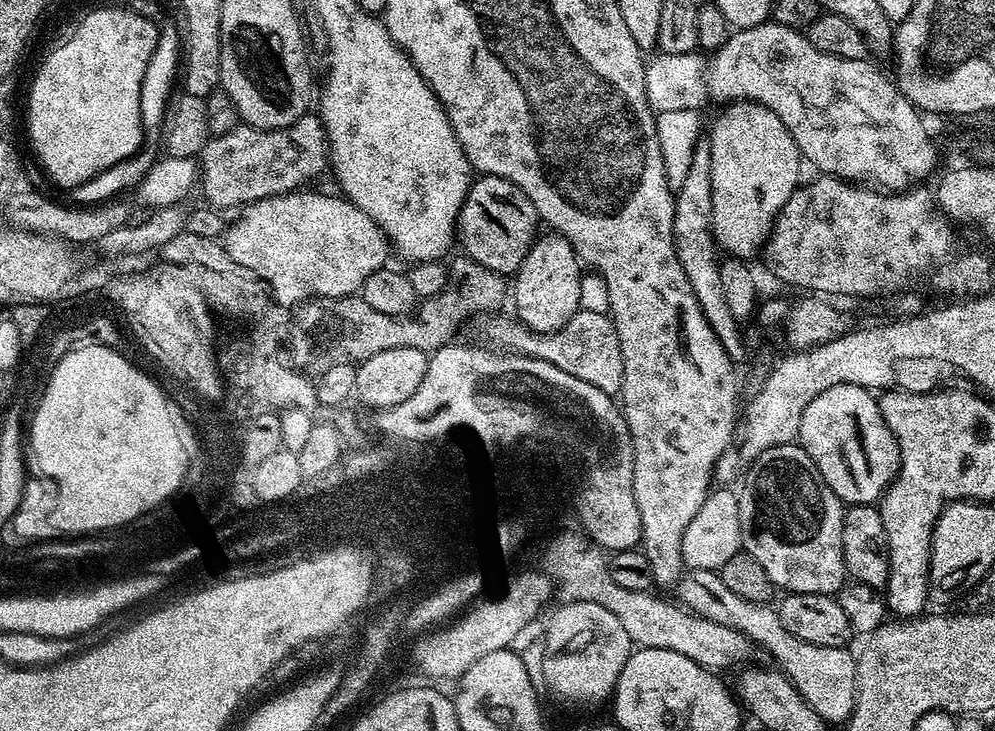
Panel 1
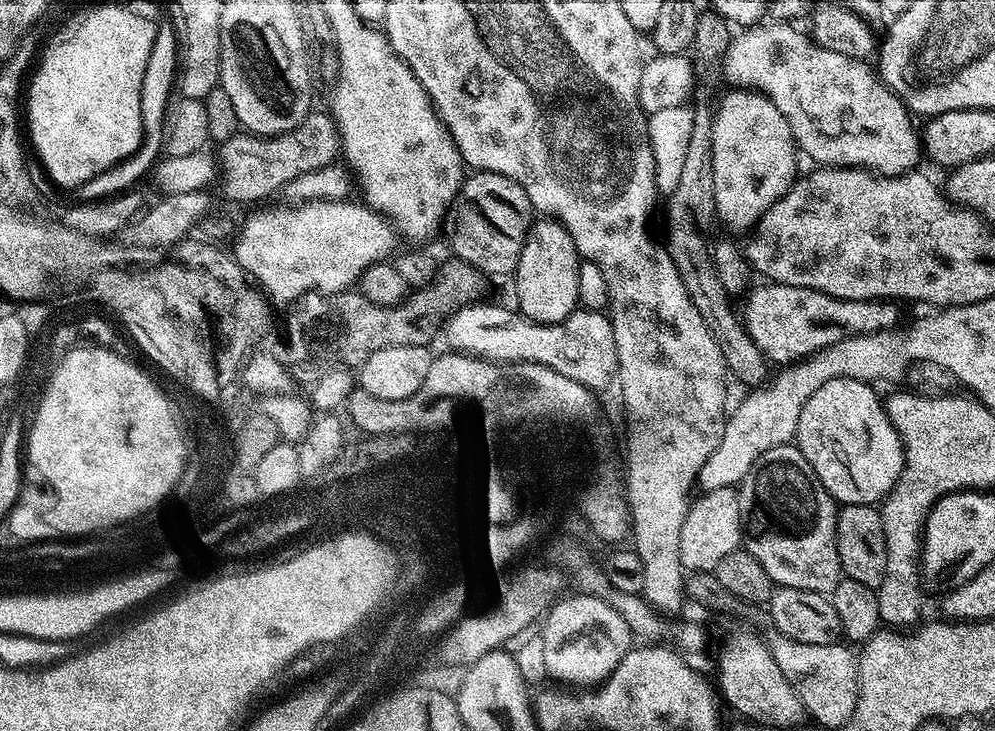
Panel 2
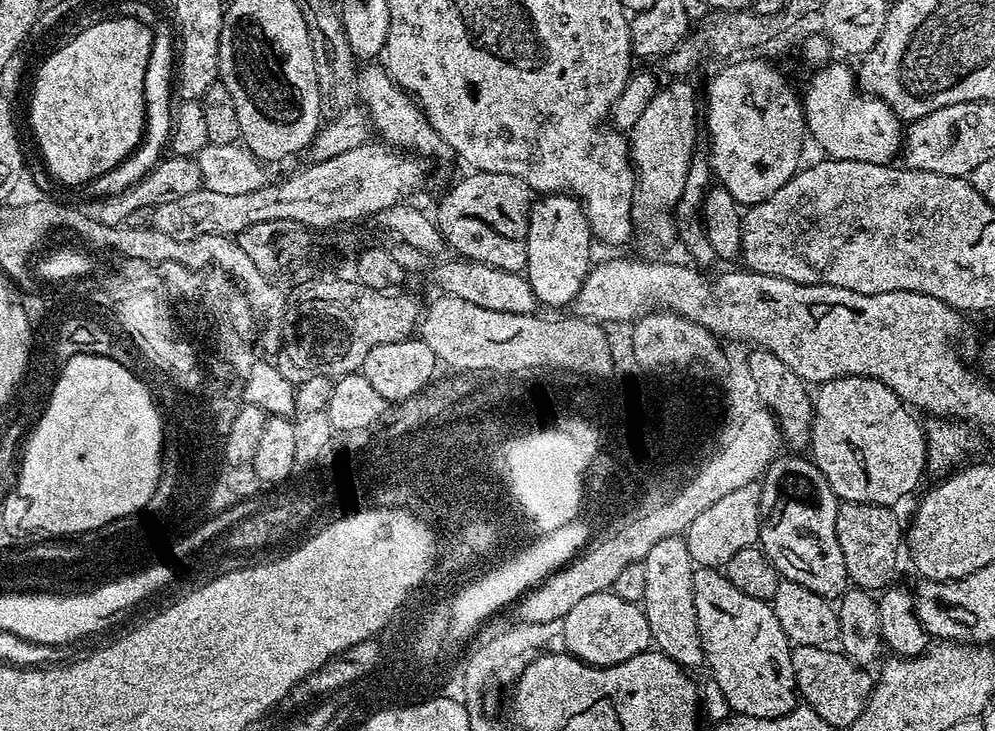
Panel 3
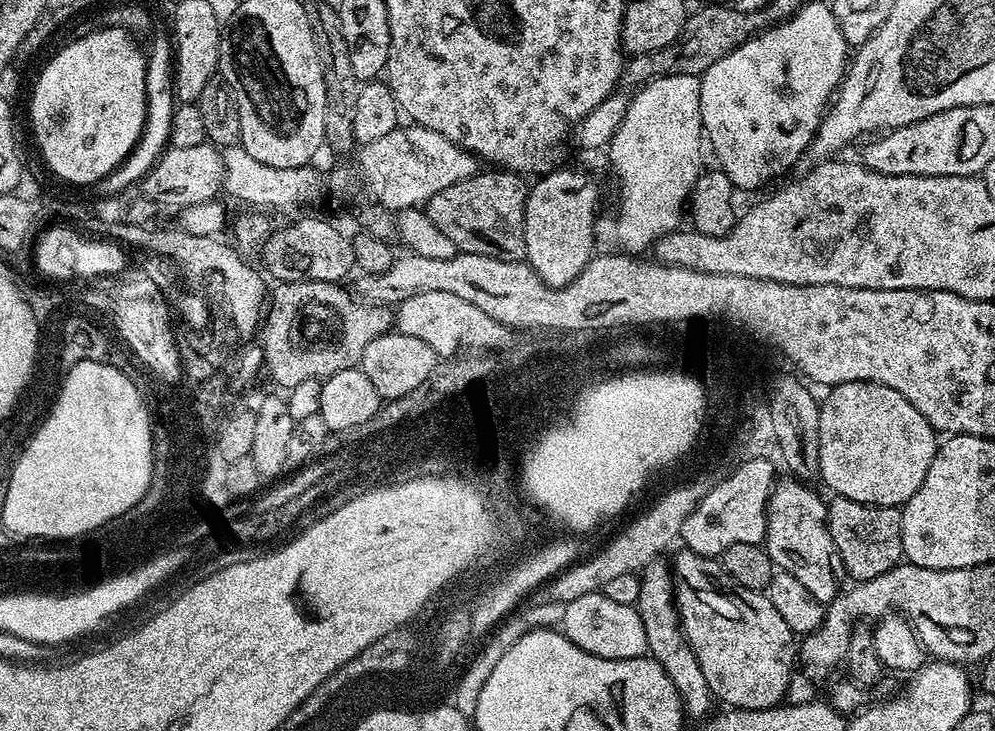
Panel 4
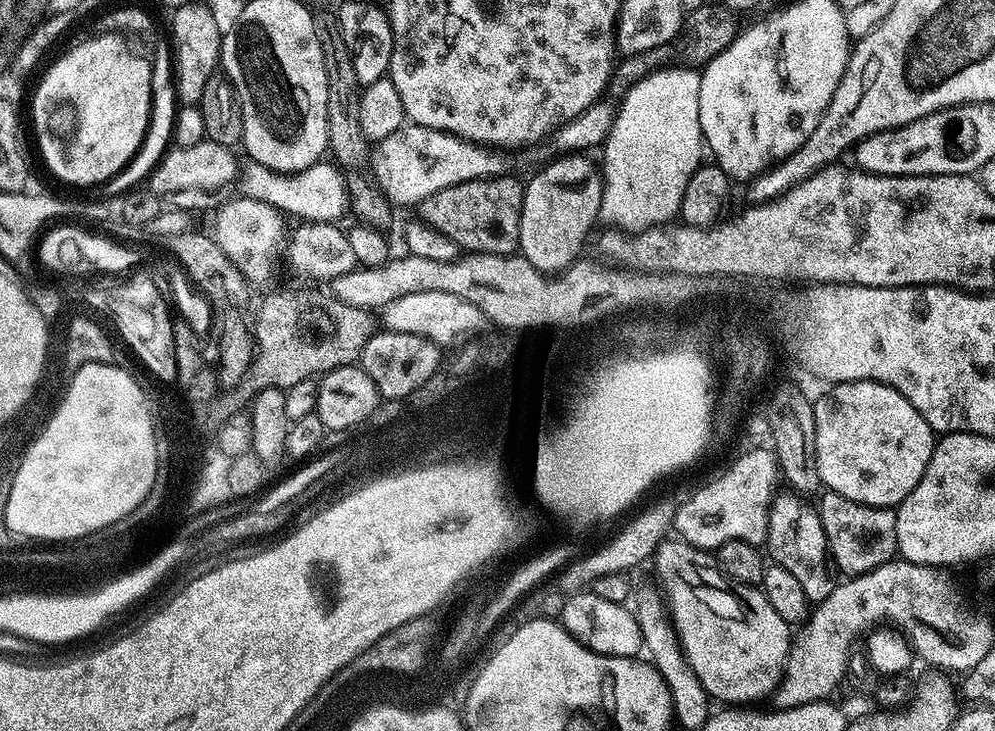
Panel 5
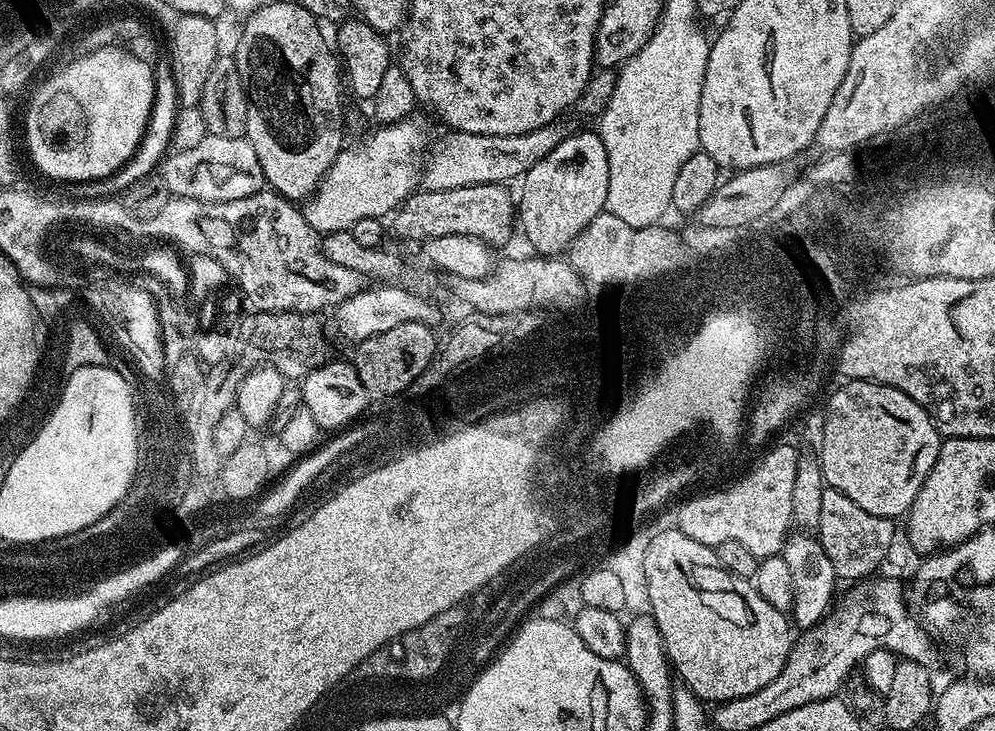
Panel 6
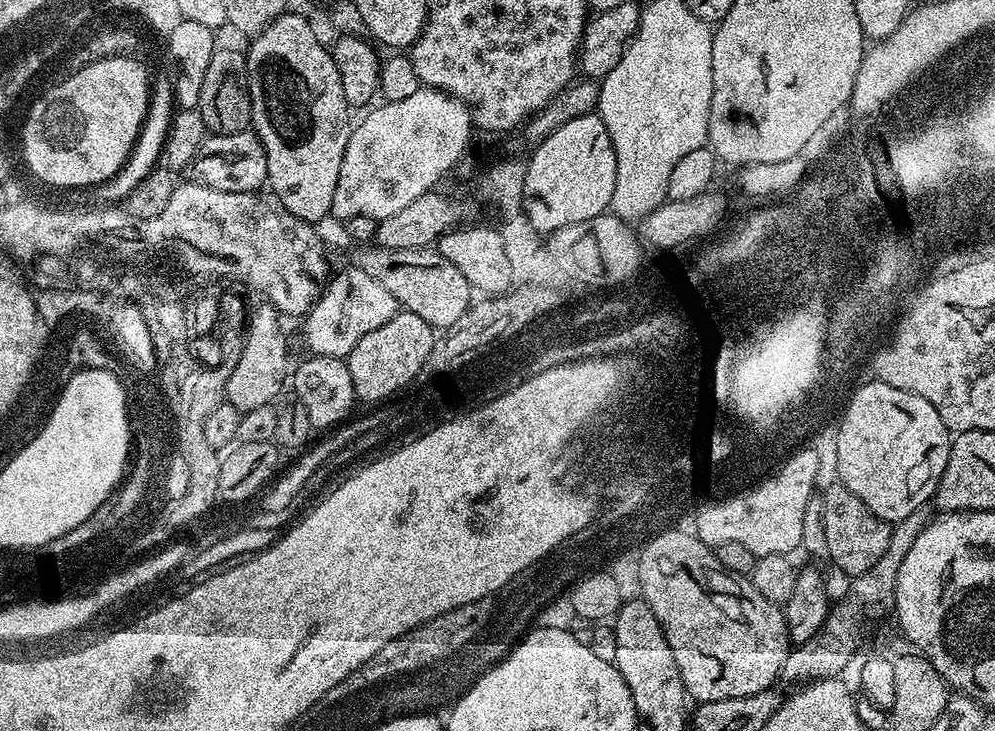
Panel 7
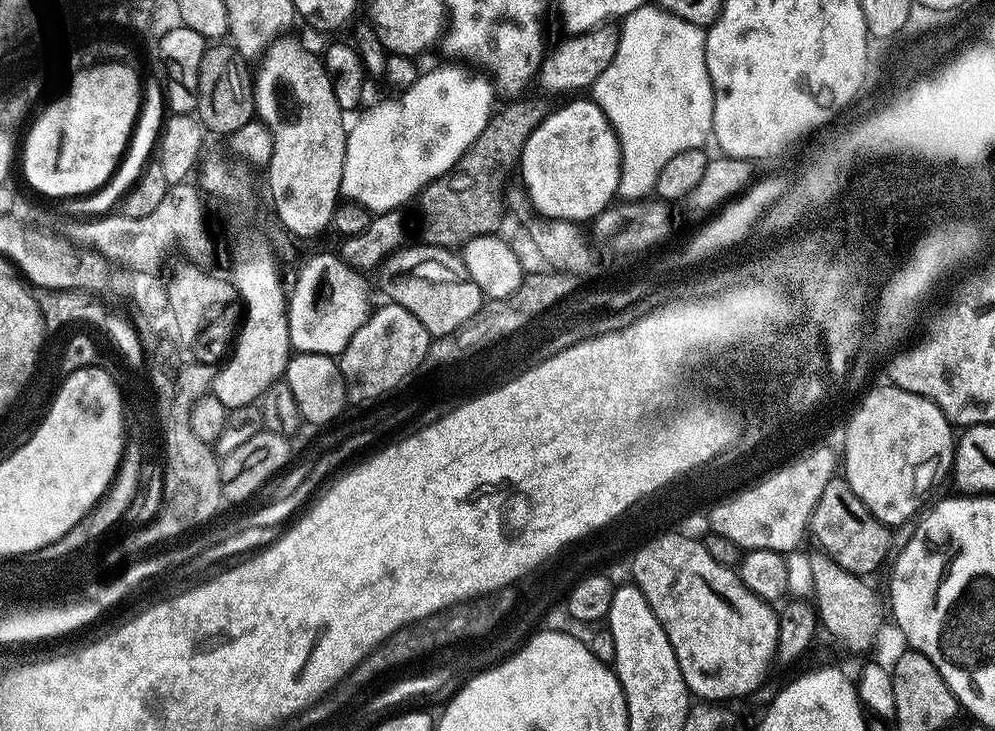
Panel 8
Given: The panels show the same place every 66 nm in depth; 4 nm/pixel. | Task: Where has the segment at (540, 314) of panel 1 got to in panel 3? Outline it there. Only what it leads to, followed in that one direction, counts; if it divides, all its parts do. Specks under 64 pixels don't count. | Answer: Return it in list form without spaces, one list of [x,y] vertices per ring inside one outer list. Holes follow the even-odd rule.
[[[544,194],[533,203],[528,210],[526,275],[528,285],[534,290],[541,305],[549,304],[552,308],[560,308],[563,304],[571,305],[575,301],[594,260],[592,244],[594,245],[592,231],[575,196]]]

